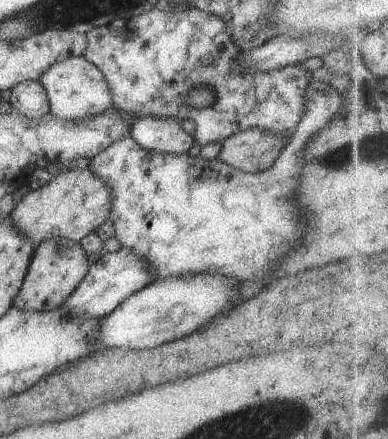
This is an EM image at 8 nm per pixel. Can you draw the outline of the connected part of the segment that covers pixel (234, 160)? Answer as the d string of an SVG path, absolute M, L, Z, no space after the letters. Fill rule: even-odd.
M246 128L229 136L222 144L217 159L247 173L259 173L270 168L288 144L282 134Z

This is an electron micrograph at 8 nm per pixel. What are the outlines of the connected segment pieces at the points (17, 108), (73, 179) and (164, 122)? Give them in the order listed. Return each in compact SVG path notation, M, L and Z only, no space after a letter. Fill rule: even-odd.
M24 81L11 88L8 99L14 112L28 118L42 118L51 112L48 94L40 81Z
M66 164L65 169L62 169L57 176L53 176L46 186L32 187L31 191L15 204L10 218L12 218L12 224L16 226L16 230L20 234L28 236L36 246L42 242L48 242L52 238L67 238L79 242L109 219L110 208L112 208L112 190L108 184L102 178L96 178L96 174L92 174L90 167L86 170L72 170Z
M174 118L135 119L131 137L142 148L160 154L188 154L197 142Z

